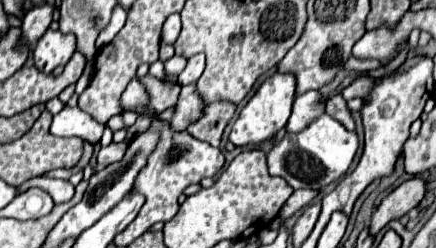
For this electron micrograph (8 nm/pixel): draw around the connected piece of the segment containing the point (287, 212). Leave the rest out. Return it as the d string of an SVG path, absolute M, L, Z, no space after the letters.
M294 190L294 194L288 198L288 202L280 210L280 218L290 218L296 210L306 206L318 192L316 190Z

